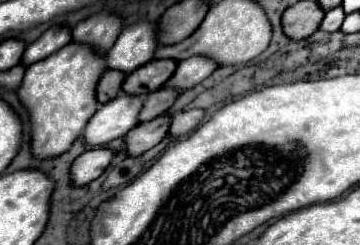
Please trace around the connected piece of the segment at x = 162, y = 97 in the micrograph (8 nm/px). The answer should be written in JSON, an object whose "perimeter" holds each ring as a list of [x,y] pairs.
{"perimeter":[[[164,85],[162,89],[148,93],[144,97],[144,105],[142,105],[142,111],[138,115],[138,121],[148,123],[148,121],[156,119],[158,115],[166,113],[166,109],[176,101],[176,97],[178,97],[178,91],[170,89],[170,85]]]}

